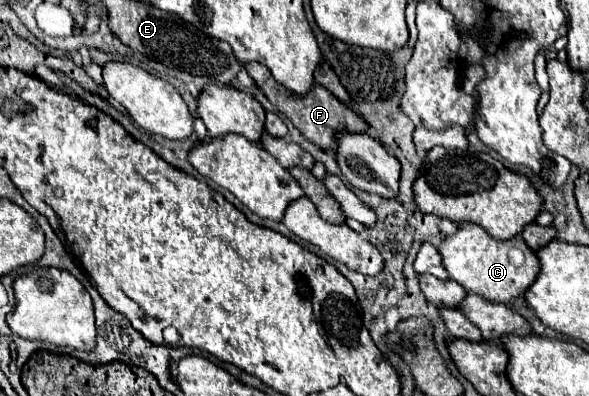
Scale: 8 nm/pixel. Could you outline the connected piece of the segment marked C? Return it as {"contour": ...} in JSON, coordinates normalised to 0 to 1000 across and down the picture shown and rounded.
{"contour":[[[788,563],[781,578],[757,598],[744,624],[754,674],[764,694],[764,705],[778,710],[795,740],[808,740],[835,765],[856,765],[866,770],[869,755],[893,740],[893,730],[907,715],[910,694],[917,689],[917,659],[910,639],[886,609],[846,609],[822,573],[808,563]]]}

